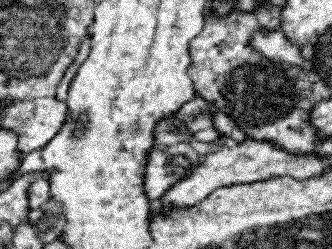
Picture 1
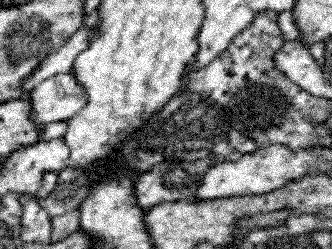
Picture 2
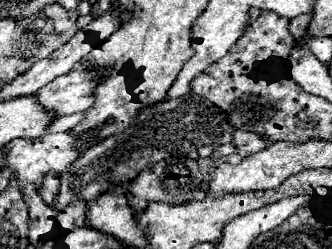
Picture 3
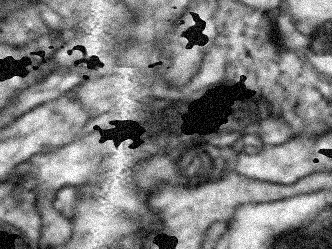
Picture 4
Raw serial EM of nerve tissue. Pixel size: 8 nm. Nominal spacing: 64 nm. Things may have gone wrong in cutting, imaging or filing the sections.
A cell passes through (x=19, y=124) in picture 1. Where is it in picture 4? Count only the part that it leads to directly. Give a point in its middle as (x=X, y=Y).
(x=100, y=92)

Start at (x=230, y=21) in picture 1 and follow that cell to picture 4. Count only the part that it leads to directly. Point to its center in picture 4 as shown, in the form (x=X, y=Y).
(x=273, y=64)

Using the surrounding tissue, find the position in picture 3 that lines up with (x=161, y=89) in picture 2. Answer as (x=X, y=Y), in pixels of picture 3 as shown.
(x=161, y=91)

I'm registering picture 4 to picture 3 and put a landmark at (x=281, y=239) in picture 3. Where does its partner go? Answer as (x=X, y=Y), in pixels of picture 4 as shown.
(x=301, y=233)

